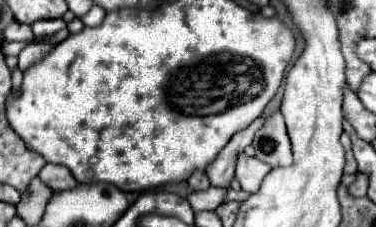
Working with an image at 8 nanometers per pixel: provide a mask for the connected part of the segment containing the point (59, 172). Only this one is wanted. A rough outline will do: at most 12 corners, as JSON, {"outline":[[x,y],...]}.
{"outline":[[46,164],[40,180],[52,190],[62,192],[78,186],[70,170]]}

